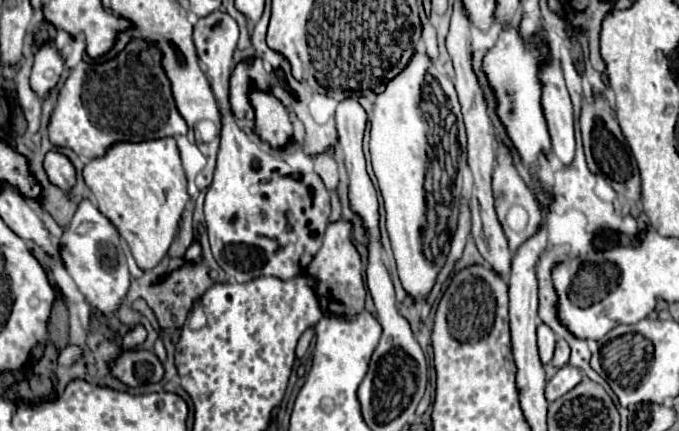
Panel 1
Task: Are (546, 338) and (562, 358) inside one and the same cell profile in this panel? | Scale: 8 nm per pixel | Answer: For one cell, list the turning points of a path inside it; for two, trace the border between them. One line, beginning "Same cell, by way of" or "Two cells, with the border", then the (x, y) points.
Two cells, with the border (550, 366), (554, 356), (556, 341), (558, 337)

